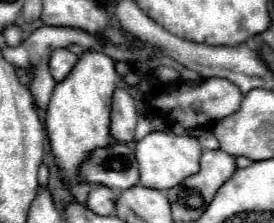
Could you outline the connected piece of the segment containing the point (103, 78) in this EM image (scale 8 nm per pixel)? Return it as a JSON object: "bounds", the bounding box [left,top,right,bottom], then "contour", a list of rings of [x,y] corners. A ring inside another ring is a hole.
{"bounds":[46,50,122,182],"contour":[[[86,50],[78,56],[78,62],[70,74],[56,84],[46,110],[46,130],[50,136],[52,152],[66,182],[70,182],[70,176],[76,174],[80,162],[94,148],[110,144],[110,104],[120,80],[122,78],[114,68],[114,60],[108,58],[108,54]]]}

